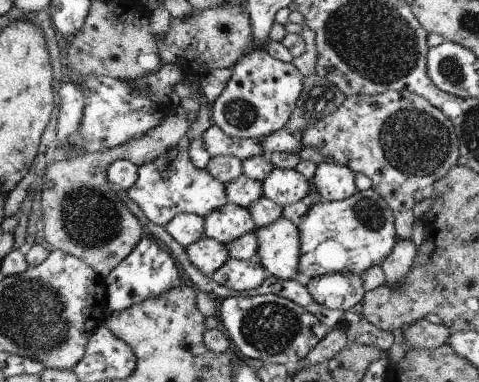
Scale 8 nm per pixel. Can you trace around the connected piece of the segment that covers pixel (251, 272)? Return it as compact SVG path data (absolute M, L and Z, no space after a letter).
M228 258L214 273L211 278L237 295L256 289L266 277L265 269L255 259L236 260Z

